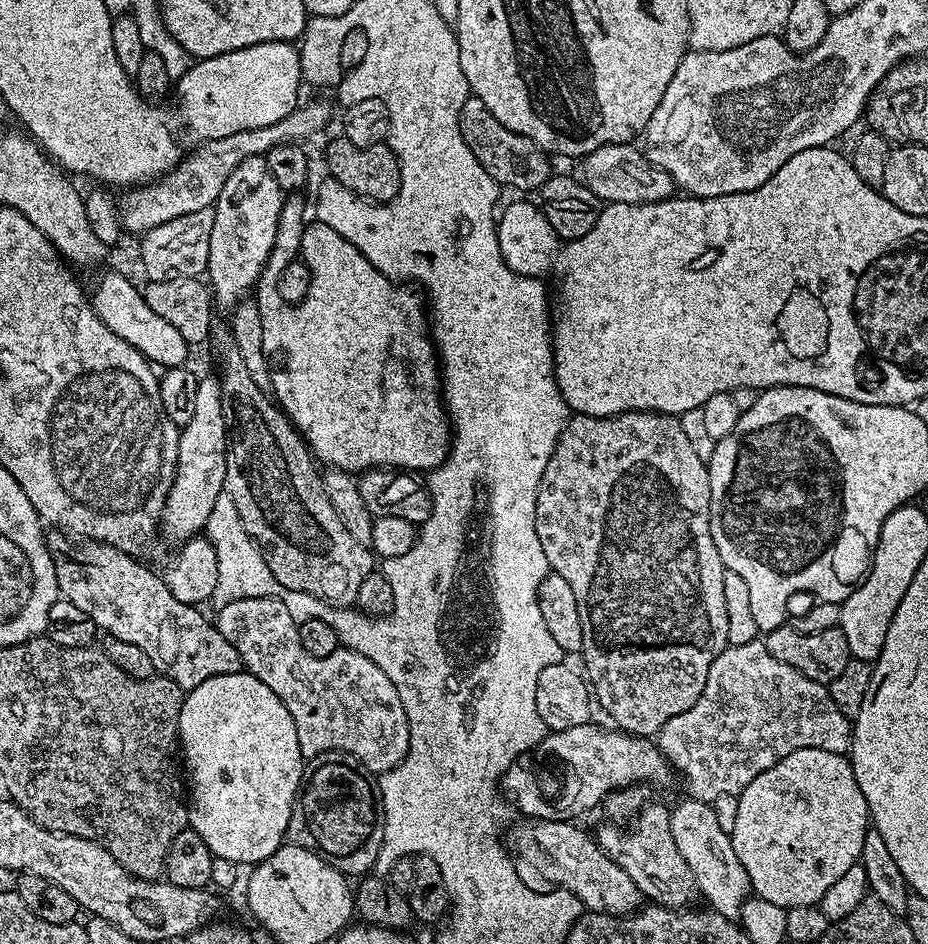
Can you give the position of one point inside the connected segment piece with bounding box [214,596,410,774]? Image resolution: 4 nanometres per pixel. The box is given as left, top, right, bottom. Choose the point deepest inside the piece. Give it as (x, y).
(342, 703)

